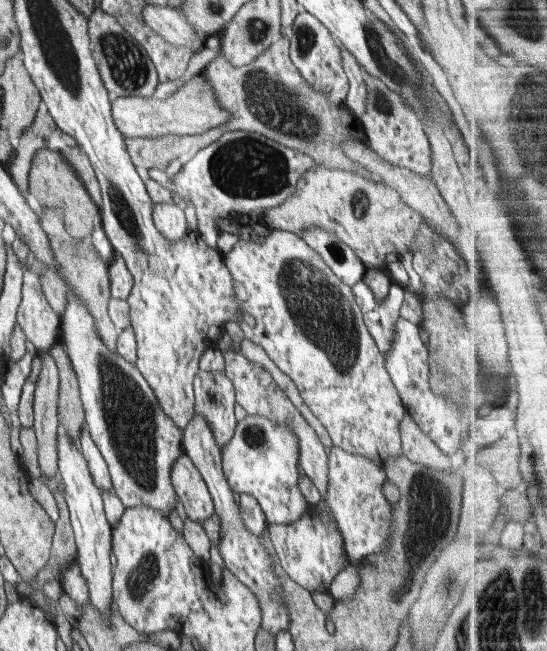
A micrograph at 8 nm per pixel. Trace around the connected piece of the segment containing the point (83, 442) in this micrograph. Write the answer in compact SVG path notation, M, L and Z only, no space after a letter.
M86 427L80 430L80 444L78 449L81 454L86 458L86 464L88 464L88 470L94 480L94 484L98 486L99 490L110 490L113 488L111 476L99 449L94 445L91 440L90 432L88 432Z

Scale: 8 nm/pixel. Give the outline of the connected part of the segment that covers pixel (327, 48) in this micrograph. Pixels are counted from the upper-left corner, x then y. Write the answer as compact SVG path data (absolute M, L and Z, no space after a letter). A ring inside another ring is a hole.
M301 10L288 32L288 40L289 57L308 86L316 91L323 89L326 92L323 94L330 98L330 102L334 102L336 106L340 104L343 108L347 107L345 103L349 91L349 78L342 66L342 52L338 42L324 24L309 12Z

